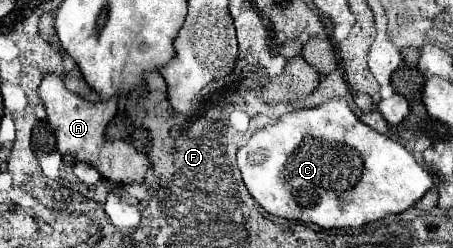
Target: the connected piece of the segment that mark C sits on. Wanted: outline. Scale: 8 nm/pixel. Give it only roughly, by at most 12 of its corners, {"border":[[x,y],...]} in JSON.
{"border":[[346,100],[238,150],[268,214],[360,228],[432,176]]}

